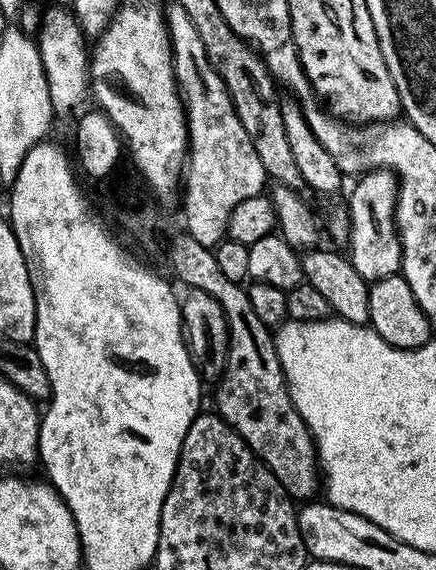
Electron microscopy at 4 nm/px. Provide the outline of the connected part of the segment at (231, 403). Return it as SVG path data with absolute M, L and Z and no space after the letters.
M186 231L179 232L173 235L172 245L164 249L164 257L173 275L185 281L188 289L201 289L206 295L218 299L226 315L228 358L224 375L215 386L215 412L249 445L258 460L272 470L288 494L297 502L307 503L317 496L322 485L316 441L288 394L288 383L276 354L273 334L269 326L258 319L254 307L250 307L247 288L222 275L215 252L202 247L202 243L195 241Z

